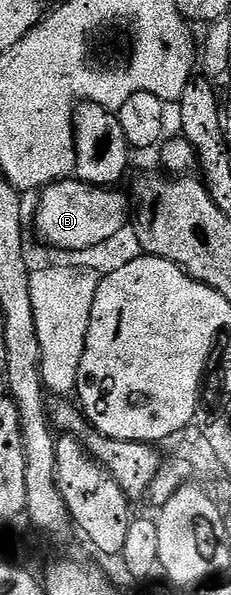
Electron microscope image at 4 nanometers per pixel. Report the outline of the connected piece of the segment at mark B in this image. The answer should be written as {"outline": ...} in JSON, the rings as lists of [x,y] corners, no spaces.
{"outline":[[[69,178],[67,180],[57,180],[54,184],[49,184],[47,188],[43,189],[39,193],[40,196],[40,205],[36,208],[36,232],[38,235],[41,236],[42,239],[45,240],[48,244],[53,244],[56,248],[61,248],[64,252],[84,252],[87,248],[96,248],[99,244],[104,244],[107,240],[112,240],[115,238],[116,235],[119,234],[120,231],[124,228],[124,223],[129,223],[130,220],[130,200],[127,195],[126,197],[123,196],[122,193],[116,192],[120,190],[109,190],[106,188],[96,188],[93,184],[83,184],[78,179]]]}

